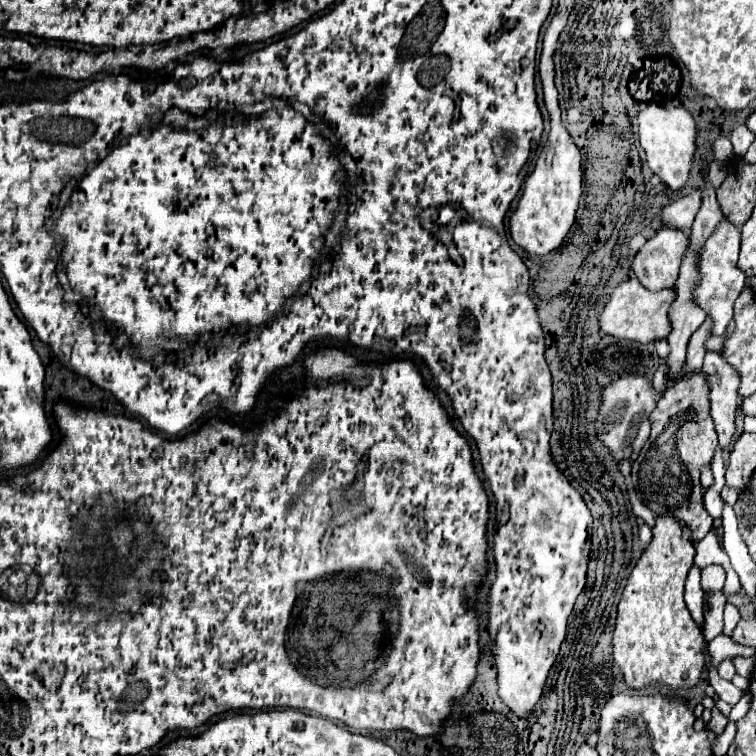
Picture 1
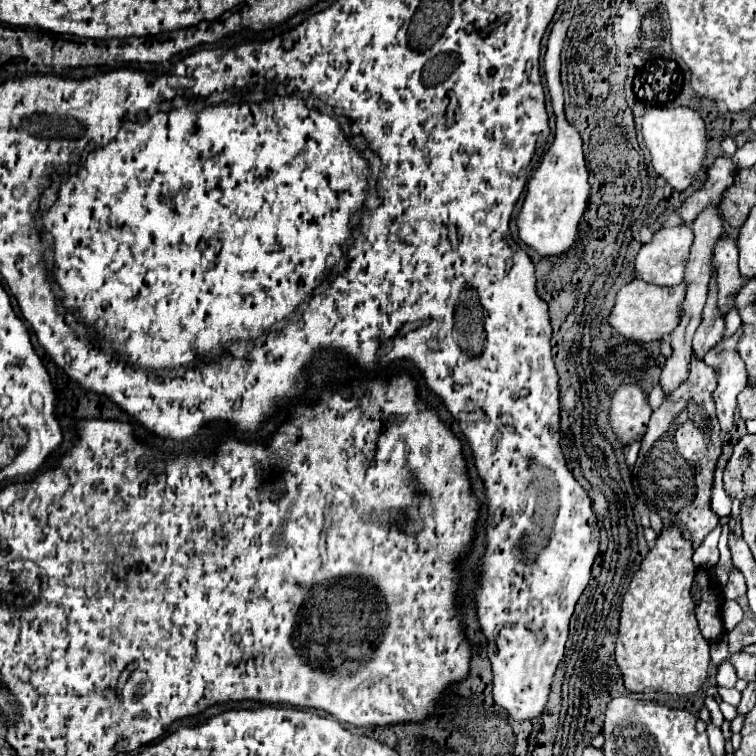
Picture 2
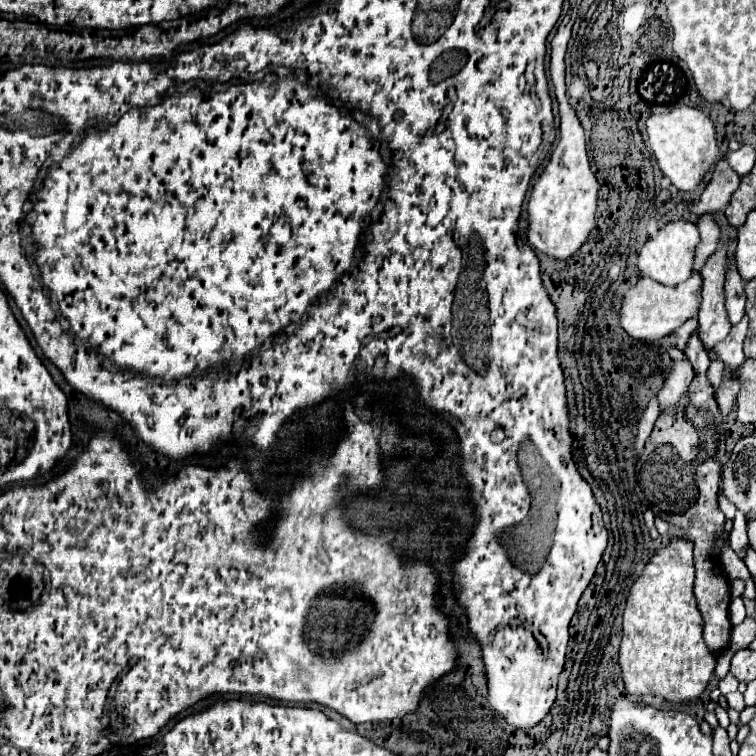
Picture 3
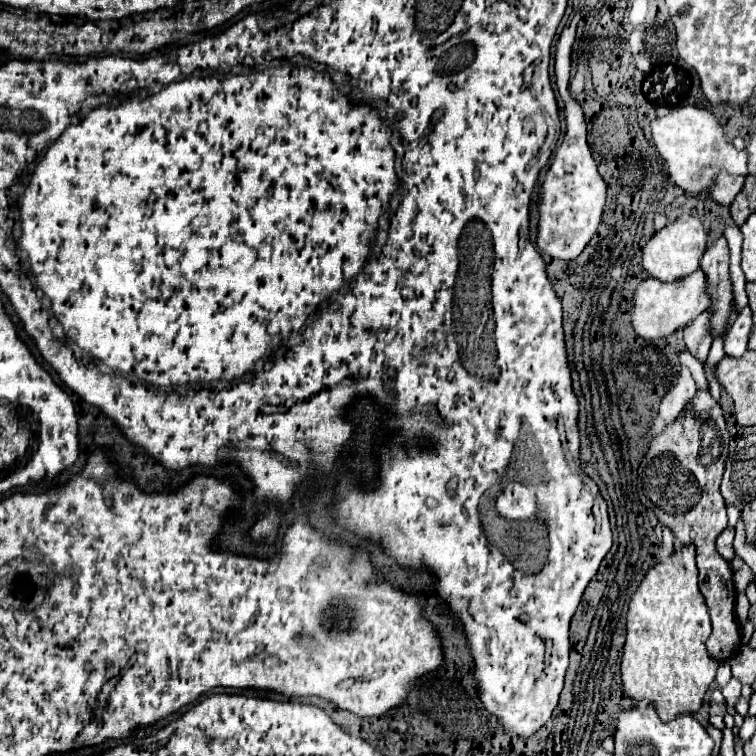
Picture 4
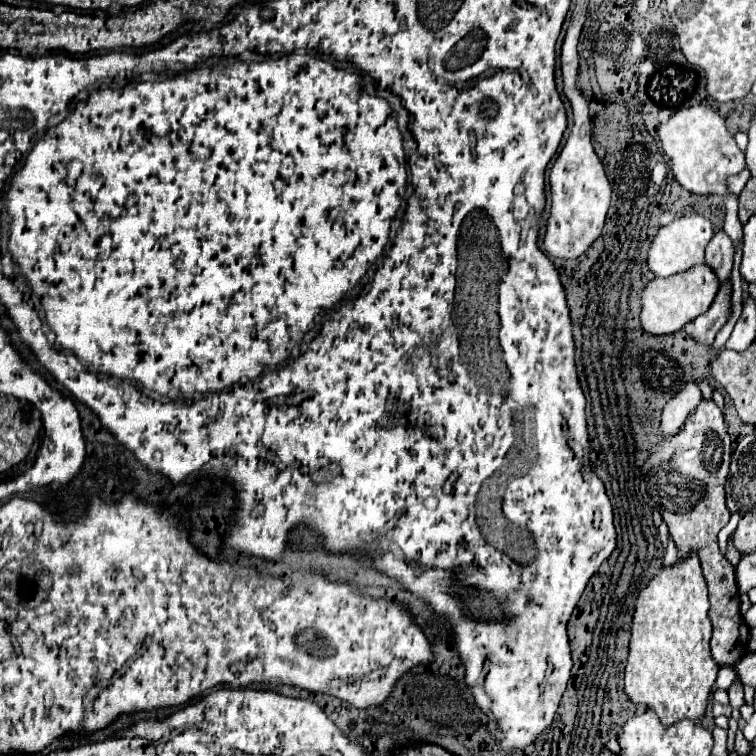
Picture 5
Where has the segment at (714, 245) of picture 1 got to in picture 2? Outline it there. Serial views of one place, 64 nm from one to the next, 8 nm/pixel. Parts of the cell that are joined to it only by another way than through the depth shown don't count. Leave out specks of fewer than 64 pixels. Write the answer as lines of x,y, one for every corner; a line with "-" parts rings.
722,236
714,248
714,258
712,266
718,268
718,304
722,314
728,312
732,306
730,296
740,290
742,286
742,276
738,272
738,250
736,242
728,236

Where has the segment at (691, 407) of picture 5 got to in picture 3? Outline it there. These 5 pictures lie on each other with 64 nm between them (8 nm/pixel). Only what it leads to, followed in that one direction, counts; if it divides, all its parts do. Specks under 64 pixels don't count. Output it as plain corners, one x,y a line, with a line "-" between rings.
674,362
672,372
668,374
664,388
658,394
660,410
678,406
680,400
684,400
684,396
688,394
692,378
694,378
694,372
692,372
692,366
688,362

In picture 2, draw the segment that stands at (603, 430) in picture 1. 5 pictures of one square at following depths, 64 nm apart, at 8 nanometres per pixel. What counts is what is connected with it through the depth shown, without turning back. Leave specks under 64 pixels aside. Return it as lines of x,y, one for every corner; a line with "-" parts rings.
622,384
616,392
612,392
610,424
622,444
630,444
630,440
646,432
650,414
652,410
638,384

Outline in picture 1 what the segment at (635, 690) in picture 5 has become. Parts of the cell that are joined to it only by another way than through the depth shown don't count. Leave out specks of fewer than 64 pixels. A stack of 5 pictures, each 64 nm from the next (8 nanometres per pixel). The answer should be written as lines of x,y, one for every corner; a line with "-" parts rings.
658,516
652,528
654,538
628,576
618,604
616,630
612,638
614,662
620,666
630,688
664,684
674,690
694,688
706,668
706,638
696,626
686,602
684,584
696,554
690,540
682,538
680,524
672,516

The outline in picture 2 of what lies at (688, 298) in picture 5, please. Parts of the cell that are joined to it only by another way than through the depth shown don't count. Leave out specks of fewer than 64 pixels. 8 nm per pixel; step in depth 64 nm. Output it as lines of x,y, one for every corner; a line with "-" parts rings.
636,278
618,292
616,306
608,318
608,324
614,326
624,338
628,338
632,342
660,340
680,324
686,288
688,288
688,284
678,284
678,286
666,288
666,286
648,284
642,278

